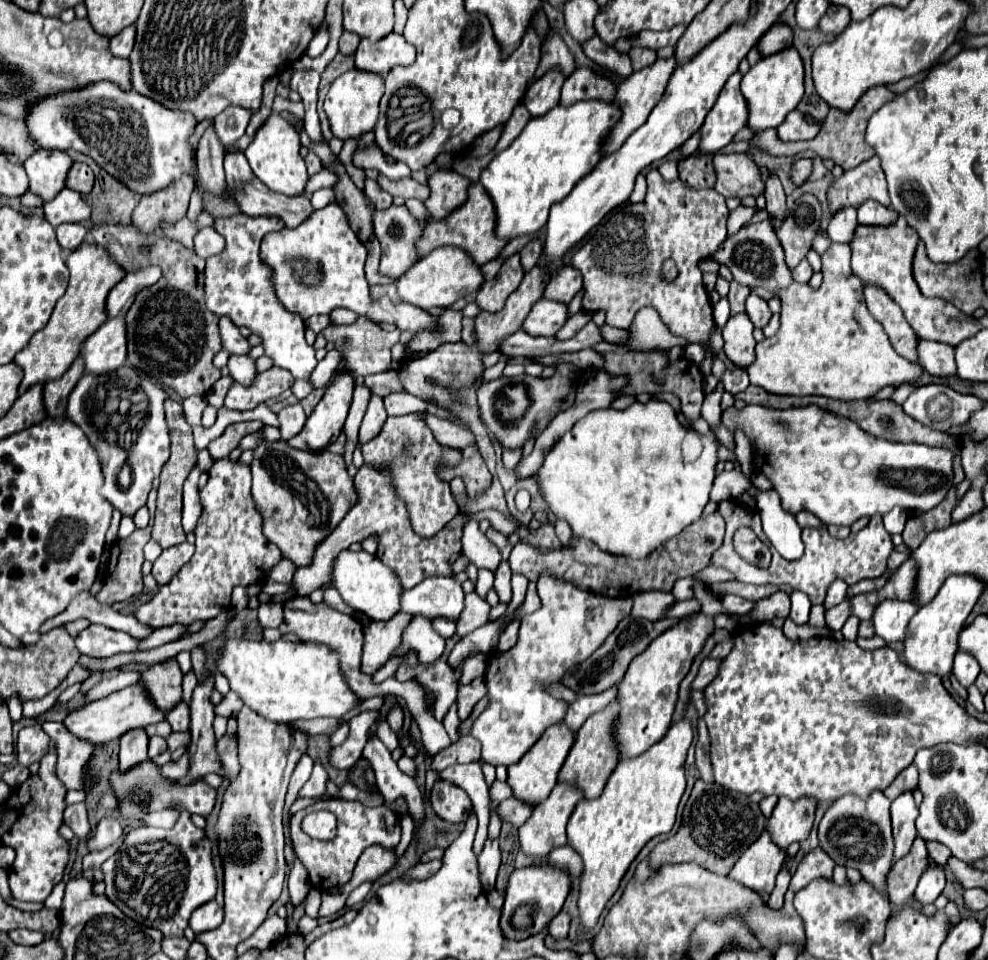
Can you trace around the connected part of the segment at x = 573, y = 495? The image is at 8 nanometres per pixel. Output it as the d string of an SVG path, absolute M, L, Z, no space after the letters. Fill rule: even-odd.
M634 401L622 411L612 407L594 409L588 413L588 417L564 433L564 437L560 437L550 451L544 453L542 467L536 473L538 489L550 511L558 519L568 521L574 535L594 541L608 553L646 557L652 553L652 549L696 521L708 503L708 493L714 481L714 467L718 463L719 443L698 434L702 451L692 456L692 463L684 463L680 445L686 433L688 429L678 421L676 411L666 401Z

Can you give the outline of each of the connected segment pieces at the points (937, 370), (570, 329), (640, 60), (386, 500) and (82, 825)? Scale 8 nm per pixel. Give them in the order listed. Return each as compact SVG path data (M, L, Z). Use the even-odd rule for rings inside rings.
M918 341L918 359L922 367L932 375L954 375L954 347L938 341Z
M582 311L574 313L574 315L566 321L566 325L556 333L556 337L558 337L558 339L570 339L570 337L576 335L590 319L592 319L592 313L582 313Z
M642 47L630 49L628 55L630 55L630 59L632 59L632 69L634 69L634 71L640 71L640 69L644 69L644 67L650 67L650 65L658 59L656 51L652 51L652 49L642 49Z
M362 465L354 477L354 483L362 483L362 485L356 485L360 501L356 501L356 505L340 521L340 525L324 541L320 541L320 545L316 545L316 553L312 555L310 565L296 567L290 593L308 595L318 587L328 585L330 583L328 579L330 579L332 559L338 555L338 551L348 549L352 543L360 543L366 535L372 535L372 533L376 533L380 537L376 557L384 565L394 569L394 573L400 579L404 589L412 589L414 585L418 585L418 581L424 581L424 577L432 577L436 573L448 575L448 577L452 575L450 559L456 553L460 553L460 549L462 549L460 547L462 529L442 529L434 537L424 539L424 537L414 533L414 529L408 521L406 505L396 497L394 489L390 487L390 477L386 471L378 471L370 465Z
M76 803L76 805L68 805L64 809L64 823L74 831L74 835L80 841L88 841L90 837L90 823L88 823L88 815L86 815L86 807L84 803Z

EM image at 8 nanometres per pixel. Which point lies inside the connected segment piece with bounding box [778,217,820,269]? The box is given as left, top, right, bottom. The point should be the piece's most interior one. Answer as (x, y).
(797, 241)

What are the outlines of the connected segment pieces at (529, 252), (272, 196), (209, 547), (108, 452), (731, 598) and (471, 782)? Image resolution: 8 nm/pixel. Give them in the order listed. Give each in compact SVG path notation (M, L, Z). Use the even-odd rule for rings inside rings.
M536 237L536 239L532 239L528 245L524 245L524 249L520 251L524 271L530 271L534 265L538 265L540 255L542 255L542 241Z
M258 179L244 185L240 193L234 193L232 189L228 189L228 193L234 195L242 213L254 215L254 217L256 215L276 215L286 223L286 227L298 227L312 213L312 205L306 195L284 197L280 193L272 193Z
M218 459L214 463L214 467L208 471L208 475L210 475L208 483L200 489L200 501L202 501L204 511L202 511L202 517L200 517L196 529L194 529L194 533L196 533L196 553L176 573L176 577L170 583L166 583L158 589L158 593L154 595L152 601L144 603L142 607L138 607L134 611L134 615L140 621L150 623L154 629L174 625L174 623L192 625L198 619L208 621L208 619L216 617L224 609L230 609L230 593L236 585L246 587L250 583L264 581L272 563L276 563L280 559L280 549L276 545L272 545L262 535L262 517L258 515L256 505L254 505L252 495L250 495L250 481L252 481L250 467L240 465L240 463L232 463L230 459Z
M128 365L100 377L84 375L70 393L66 415L82 427L98 451L106 477L102 495L122 515L134 515L146 505L152 481L160 475L160 469L170 455L170 437L164 421L166 397L168 393L160 383ZM120 479L128 479L128 483Z
M724 595L722 599L720 599L720 603L722 603L722 607L728 611L728 613L738 613L738 615L744 615L744 613L748 613L750 609L752 609L752 601L746 601L746 599L742 599L742 597L738 597L738 595Z
M472 761L472 763L464 763L464 765L450 765L448 769L444 769L440 773L442 779L462 787L472 803L474 803L474 809L478 813L478 831L476 831L476 841L474 841L474 855L480 855L480 851L484 849L484 843L488 839L488 817L490 817L490 797L488 797L488 785L486 785L486 779L484 779L484 773L482 773L482 767L478 761Z

